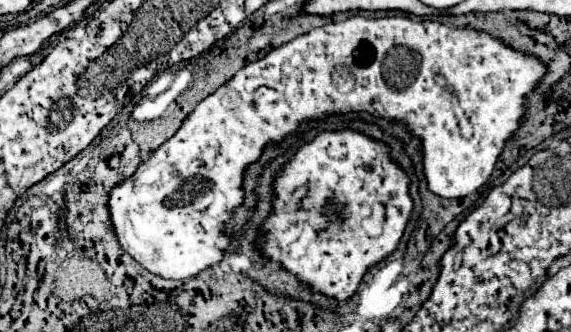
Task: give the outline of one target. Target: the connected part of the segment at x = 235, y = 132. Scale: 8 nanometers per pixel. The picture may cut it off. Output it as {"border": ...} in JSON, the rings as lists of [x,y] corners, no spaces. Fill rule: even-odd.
{"border":[[[349,17],[345,21],[339,23],[329,23],[323,27],[317,27],[301,37],[295,37],[293,41],[289,41],[287,45],[273,49],[265,59],[259,59],[255,63],[245,65],[243,69],[237,71],[237,75],[233,77],[231,83],[221,85],[213,95],[209,95],[207,99],[203,99],[195,111],[183,121],[181,129],[169,139],[165,141],[157,153],[153,153],[145,163],[141,163],[141,167],[135,171],[135,175],[127,181],[123,181],[121,185],[117,185],[111,195],[109,195],[109,209],[111,209],[111,219],[113,219],[113,227],[115,233],[119,237],[121,247],[137,261],[141,263],[145,269],[149,269],[155,275],[167,277],[167,279],[189,279],[199,275],[201,271],[217,265],[223,255],[225,255],[225,247],[229,243],[229,235],[225,235],[225,225],[229,223],[229,219],[233,217],[233,211],[243,205],[245,201],[245,187],[243,187],[243,175],[247,171],[249,165],[257,163],[265,151],[265,147],[269,147],[271,143],[279,145],[283,139],[287,139],[289,135],[293,135],[297,131],[297,127],[303,121],[321,121],[327,119],[331,115],[345,115],[345,113],[353,113],[353,111],[367,111],[373,117],[383,117],[391,123],[399,123],[403,125],[415,139],[421,141],[421,159],[423,159],[423,175],[427,179],[427,187],[429,191],[433,191],[435,195],[447,197],[447,199],[459,199],[459,197],[467,197],[471,193],[475,193],[491,175],[495,161],[505,145],[505,141],[513,135],[513,131],[517,129],[521,117],[523,117],[523,97],[533,91],[539,83],[539,79],[543,77],[545,67],[535,59],[529,57],[521,51],[515,51],[507,45],[503,45],[499,39],[493,39],[491,35],[483,33],[483,31],[473,31],[473,29],[453,29],[453,27],[445,27],[437,21],[429,21],[429,19],[409,19],[409,17],[381,17],[381,19],[365,19],[365,17]],[[433,75],[443,75],[447,85],[443,89],[439,89],[439,85],[433,81]],[[455,93],[459,105],[465,109],[467,115],[477,115],[477,109],[481,109],[481,125],[475,127],[471,139],[461,137],[459,133],[459,125],[455,115],[451,113],[451,95]]]}

